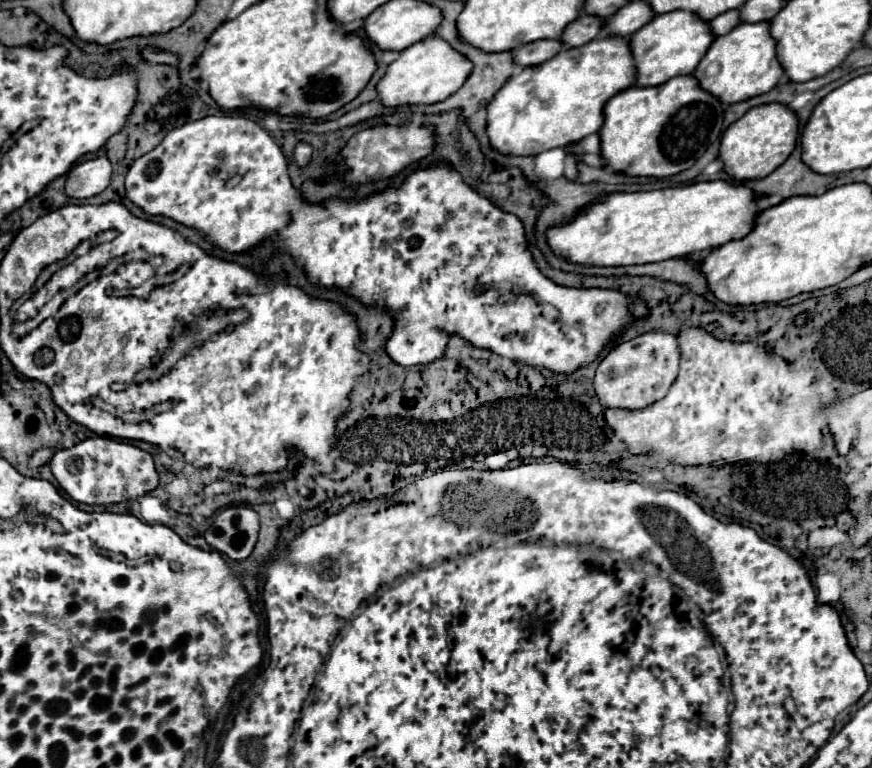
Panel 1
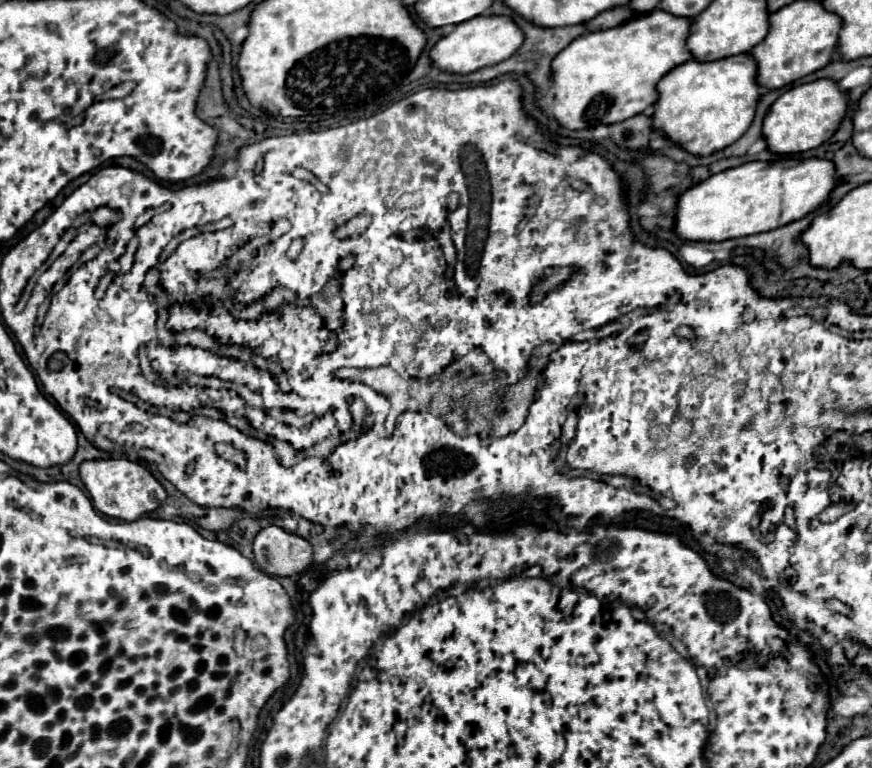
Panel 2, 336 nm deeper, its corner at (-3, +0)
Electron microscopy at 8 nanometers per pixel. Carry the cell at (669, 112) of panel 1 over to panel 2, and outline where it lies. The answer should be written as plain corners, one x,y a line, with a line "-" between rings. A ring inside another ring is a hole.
750,53
732,55
726,59
698,63
690,59
674,67
658,83
660,99
654,111
654,129
678,141
692,155
712,155
738,141
750,127
760,87
754,83
754,59

